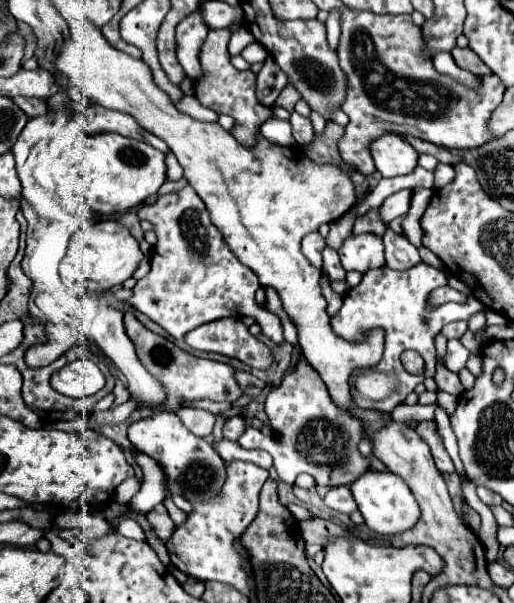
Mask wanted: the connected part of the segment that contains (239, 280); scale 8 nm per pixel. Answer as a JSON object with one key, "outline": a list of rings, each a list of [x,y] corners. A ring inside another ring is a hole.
{"outline":[[[186,186],[180,192],[158,196],[152,206],[142,206],[138,210],[138,218],[148,220],[154,226],[158,242],[152,250],[148,276],[136,282],[132,290],[134,294],[126,300],[126,304],[160,324],[176,340],[184,340],[194,328],[226,316],[252,316],[266,338],[270,338],[274,344],[282,344],[284,336],[280,318],[256,304],[254,294],[260,288],[256,274],[242,266],[230,252],[222,234],[212,224],[210,214],[206,212],[204,226],[204,212],[194,212],[194,208],[206,206],[202,198],[190,186]]]}

